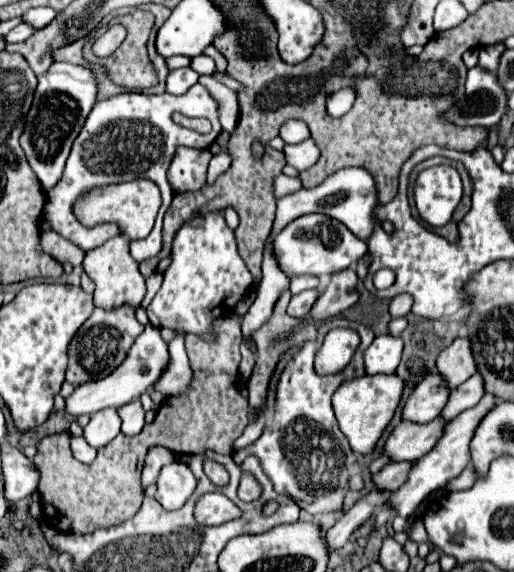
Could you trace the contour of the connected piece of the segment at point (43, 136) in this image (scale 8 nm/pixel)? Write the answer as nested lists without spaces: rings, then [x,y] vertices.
[[[52,63],[50,69],[38,77],[38,87],[34,91],[32,107],[24,121],[24,131],[20,135],[20,145],[26,153],[26,159],[44,185],[52,189],[64,171],[66,157],[70,147],[88,117],[88,111],[96,103],[96,81],[88,67],[72,63]]]

